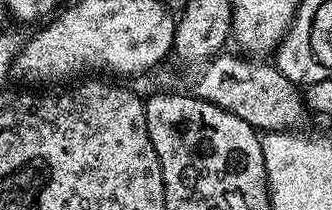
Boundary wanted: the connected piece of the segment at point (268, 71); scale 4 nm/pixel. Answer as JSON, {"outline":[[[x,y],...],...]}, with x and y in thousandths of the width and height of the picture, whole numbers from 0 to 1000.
{"outline":[[[654,262],[596,329],[584,452],[605,476],[627,476],[642,505],[666,505],[666,524],[714,543],[714,562],[750,581],[795,633],[898,614],[919,548],[919,510],[895,405],[858,371],[858,352],[846,352],[825,300],[780,305],[792,295],[729,262],[684,262]]]}

